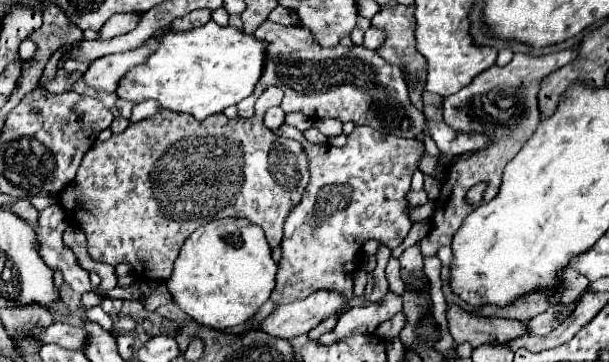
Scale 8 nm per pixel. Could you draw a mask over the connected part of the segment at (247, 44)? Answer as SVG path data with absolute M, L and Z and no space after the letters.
M208 21L190 31L172 31L158 41L158 49L146 63L130 69L122 77L116 95L130 103L154 99L160 109L188 113L202 121L252 95L264 67L264 53L266 43L232 25L220 27L218 23Z

